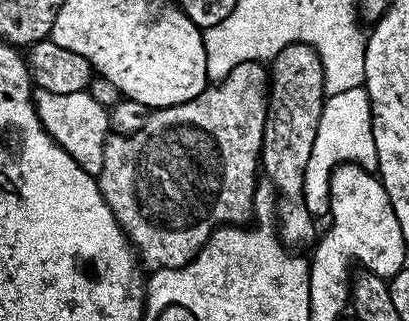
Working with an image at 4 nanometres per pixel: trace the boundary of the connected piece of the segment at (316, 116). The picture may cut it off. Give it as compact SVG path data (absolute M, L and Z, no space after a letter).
M308 45L286 46L269 62L268 76L270 92L266 106L266 126L262 136L260 169L263 174L266 172L270 176L269 184L281 194L276 201L276 232L281 237L283 245L287 247L307 245L310 247L315 244L316 232L314 233L314 221L310 218L313 217L311 210L307 209L302 196L302 188L306 178L308 155L312 155L312 143L316 139L316 127L320 123L322 114L324 73L321 69L321 59L318 57L317 51Z

